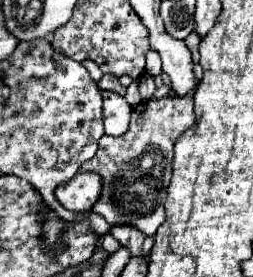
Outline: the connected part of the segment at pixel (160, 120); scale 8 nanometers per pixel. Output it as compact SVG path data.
M194 93L185 97L161 97L149 99L135 107L131 115L131 127L123 137L103 135L95 159L83 163L81 171L93 171L103 179L99 201L93 205L93 213L101 215L111 227L131 225L145 235L155 231L165 221L167 187L173 173L173 145L191 123L195 123Z

